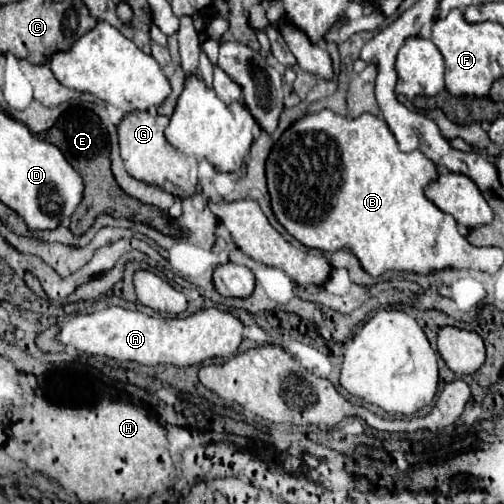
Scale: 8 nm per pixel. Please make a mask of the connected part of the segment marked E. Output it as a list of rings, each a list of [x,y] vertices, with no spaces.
[[[68,107],[60,115],[56,125],[44,133],[44,139],[48,143],[54,143],[66,155],[66,161],[84,179],[84,199],[70,219],[70,231],[76,237],[84,235],[94,225],[96,217],[102,213],[112,215],[112,217],[124,217],[124,219],[130,219],[132,223],[144,223],[144,225],[148,225],[148,227],[152,227],[164,235],[176,237],[176,239],[180,237],[180,231],[174,231],[172,219],[166,213],[162,213],[158,207],[144,205],[144,203],[128,197],[118,187],[118,183],[114,181],[114,175],[110,171],[110,139],[108,139],[106,127],[102,125],[102,121],[96,117],[94,111],[90,111],[86,107]]]

